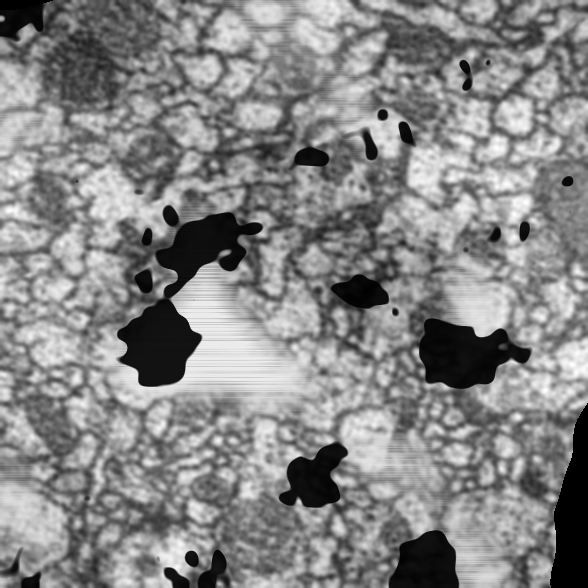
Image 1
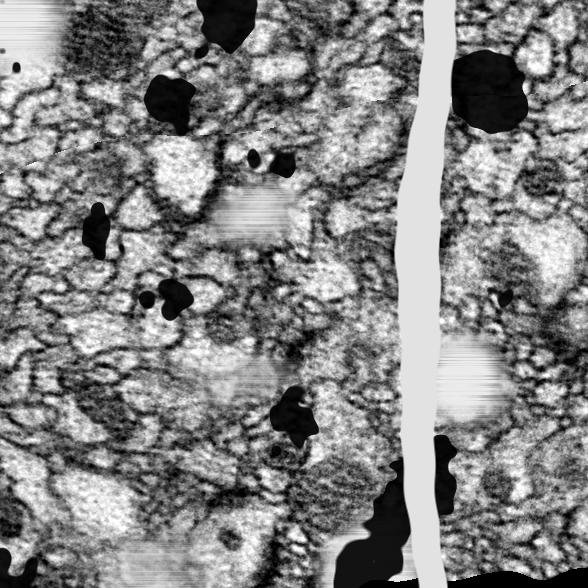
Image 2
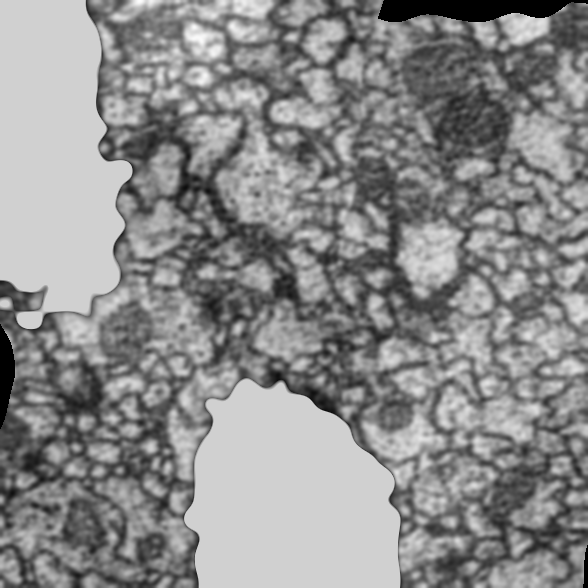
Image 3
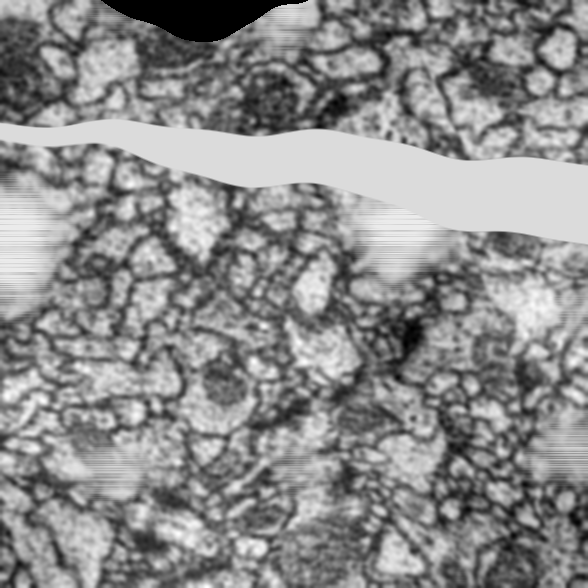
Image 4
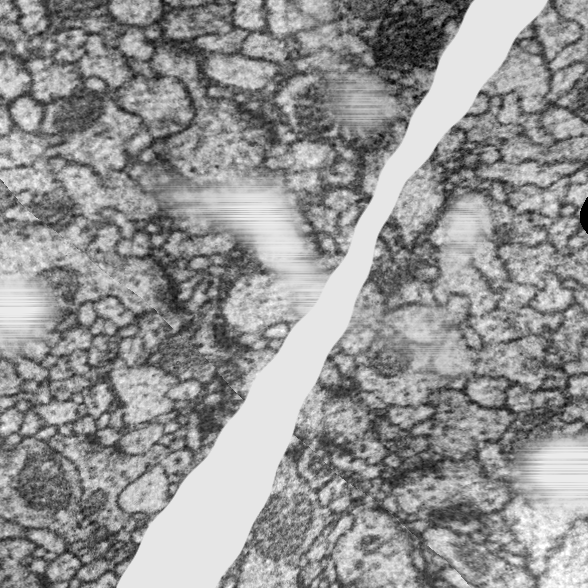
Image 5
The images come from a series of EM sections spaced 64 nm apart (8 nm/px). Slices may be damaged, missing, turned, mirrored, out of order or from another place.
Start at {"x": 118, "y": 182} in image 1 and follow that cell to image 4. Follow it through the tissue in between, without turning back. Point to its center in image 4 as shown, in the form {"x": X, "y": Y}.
{"x": 200, "y": 217}

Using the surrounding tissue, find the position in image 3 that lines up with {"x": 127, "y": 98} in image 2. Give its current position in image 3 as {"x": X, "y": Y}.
{"x": 446, "y": 176}

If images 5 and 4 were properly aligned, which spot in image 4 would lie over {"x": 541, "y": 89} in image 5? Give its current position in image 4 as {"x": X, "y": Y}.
{"x": 84, "y": 76}

